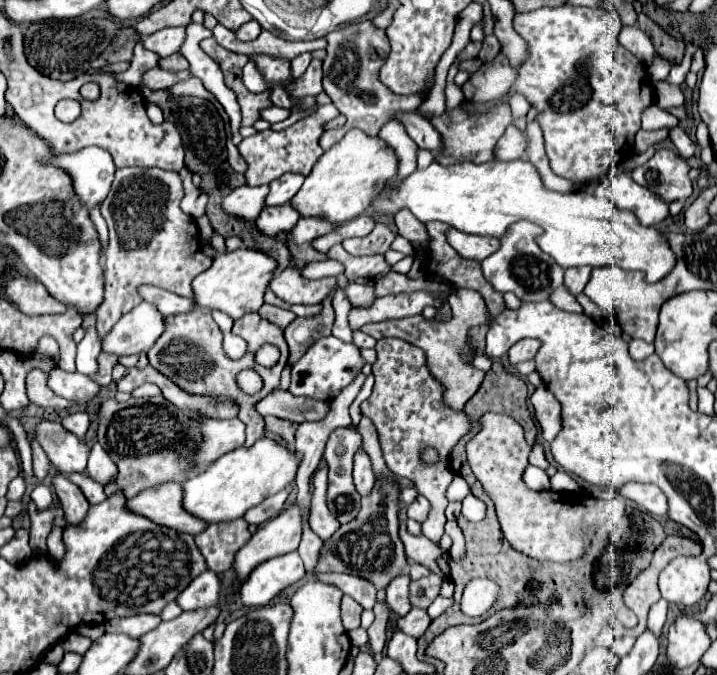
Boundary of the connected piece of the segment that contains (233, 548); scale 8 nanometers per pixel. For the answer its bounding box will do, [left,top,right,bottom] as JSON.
[196,518,250,574]

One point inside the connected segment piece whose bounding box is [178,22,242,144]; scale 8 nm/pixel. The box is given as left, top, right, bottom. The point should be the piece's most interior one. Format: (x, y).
(202, 66)

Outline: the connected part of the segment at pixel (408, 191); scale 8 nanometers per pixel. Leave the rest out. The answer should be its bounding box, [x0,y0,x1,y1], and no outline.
[372,160,674,282]

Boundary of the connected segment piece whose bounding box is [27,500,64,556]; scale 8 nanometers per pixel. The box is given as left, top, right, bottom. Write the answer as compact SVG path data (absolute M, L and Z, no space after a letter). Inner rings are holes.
M32 500L28 502L27 511L31 523L30 548L32 548L34 556L46 554L46 538L48 538L48 534L50 534L50 530L52 530L52 518L55 518L56 516L63 517L64 512L62 508L58 508L58 510L48 508L48 510L38 512Z

